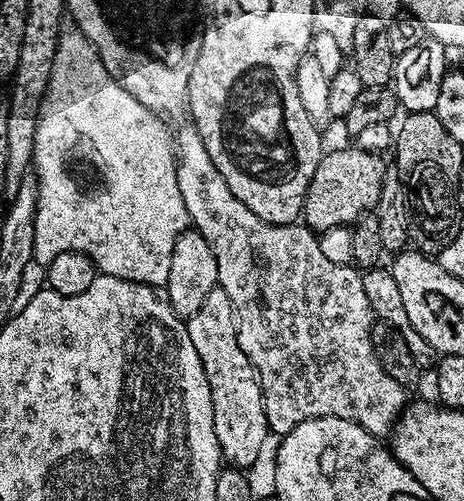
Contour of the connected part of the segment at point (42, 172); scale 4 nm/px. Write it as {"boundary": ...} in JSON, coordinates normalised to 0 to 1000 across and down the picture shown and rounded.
{"boundary":[[[153,64],[131,72],[129,104],[119,114],[73,269],[75,527],[99,533],[129,505],[159,501],[190,507],[226,553],[360,571],[375,489],[409,449],[401,405],[384,377],[373,263],[356,236],[259,176],[228,142],[209,98],[172,64]]]}

